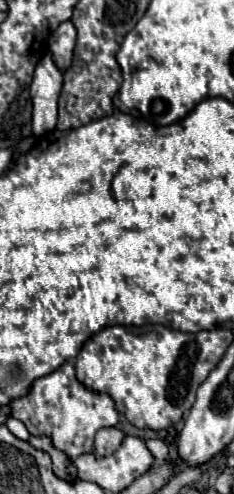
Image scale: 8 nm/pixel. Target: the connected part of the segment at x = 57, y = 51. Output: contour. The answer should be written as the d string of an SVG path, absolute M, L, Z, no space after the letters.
M67 21L67 23L61 23L49 37L49 49L51 49L53 61L61 73L65 73L71 67L75 35L77 35L75 27Z

